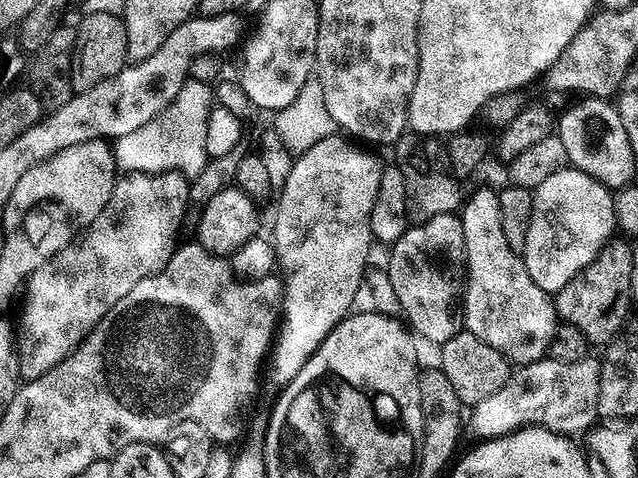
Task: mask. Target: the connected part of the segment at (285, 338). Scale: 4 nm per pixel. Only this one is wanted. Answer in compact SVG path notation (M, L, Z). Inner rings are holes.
M334 133L294 158L286 184L279 190L281 200L277 203L277 216L273 219L271 242L277 254L283 290L279 326L263 371L264 382L266 379L274 389L288 385L295 373L299 373L299 369L307 365L307 361L315 353L315 349L319 349L331 329L335 329L335 325L354 310L357 290L360 287L362 290L363 280L367 275L365 262L369 259L369 246L374 246L375 243L369 214L375 193L378 192L383 166L382 160L377 160L369 151L372 150Z

